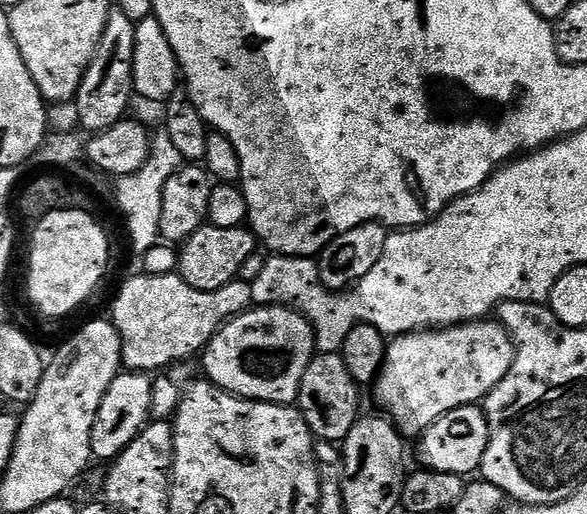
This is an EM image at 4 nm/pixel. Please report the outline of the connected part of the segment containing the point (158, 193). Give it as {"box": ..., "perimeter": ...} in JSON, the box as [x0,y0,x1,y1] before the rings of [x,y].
{"box":[114,131,184,255],"perimeter":[[[158,131],[153,134],[150,142],[150,154],[140,171],[136,171],[127,177],[117,178],[116,185],[118,190],[115,191],[114,197],[118,200],[118,209],[122,212],[122,217],[126,220],[126,229],[130,232],[130,241],[134,244],[135,254],[141,255],[147,253],[153,245],[159,244],[160,241],[160,203],[164,199],[164,183],[168,183],[168,179],[172,179],[172,175],[176,175],[176,171],[182,168],[184,160],[180,155],[180,151],[176,149],[175,144],[169,139],[169,135],[165,131]]]}

